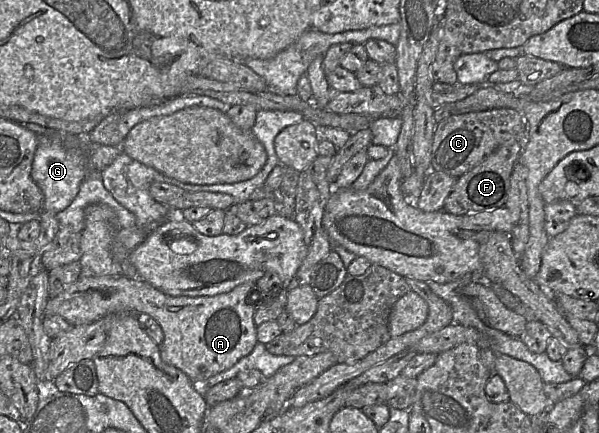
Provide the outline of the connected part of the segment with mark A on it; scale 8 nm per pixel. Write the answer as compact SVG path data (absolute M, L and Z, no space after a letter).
M91 204L84 212L85 226L81 232L81 257L79 263L82 275L59 295L48 298L45 304L45 315L58 315L71 325L83 325L96 321L104 316L118 313L147 314L160 325L164 339L159 347L163 362L184 372L189 379L199 386L248 355L258 343L256 325L253 316L256 307L248 301L248 295L255 290L255 282L247 282L236 286L227 293L215 296L170 296L139 278L128 278L120 275L120 265L112 254L115 234L118 230L115 213L103 204Z

